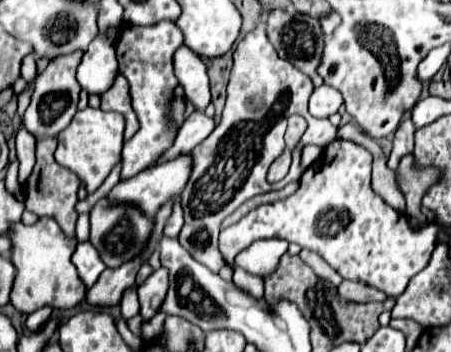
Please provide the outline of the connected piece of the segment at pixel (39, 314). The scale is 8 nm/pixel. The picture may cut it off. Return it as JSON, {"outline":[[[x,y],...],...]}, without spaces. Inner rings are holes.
{"outline":[[[45,306],[45,308],[41,308],[41,310],[33,312],[33,314],[29,314],[25,326],[27,326],[31,332],[37,332],[37,330],[39,330],[47,320],[49,320],[49,316],[51,316],[51,308]]]}

